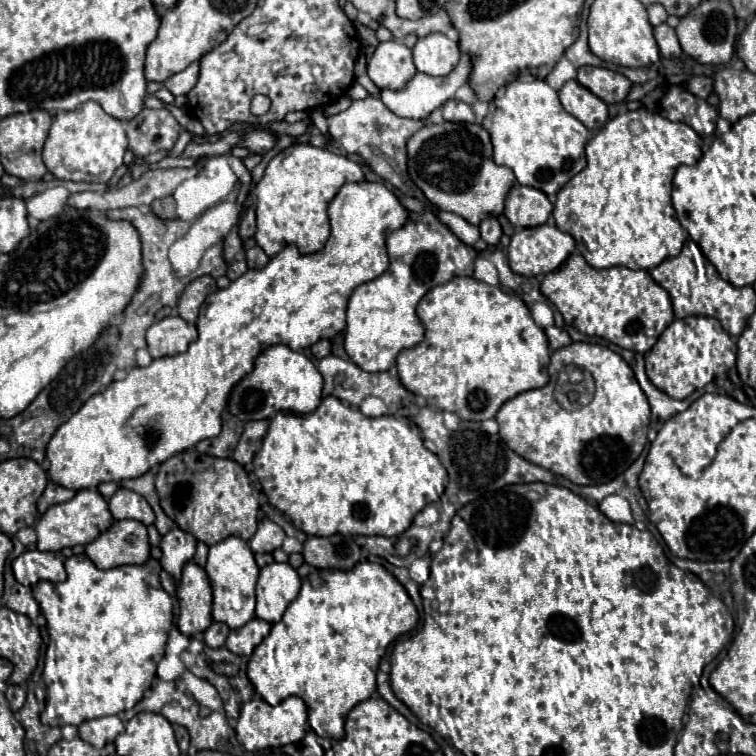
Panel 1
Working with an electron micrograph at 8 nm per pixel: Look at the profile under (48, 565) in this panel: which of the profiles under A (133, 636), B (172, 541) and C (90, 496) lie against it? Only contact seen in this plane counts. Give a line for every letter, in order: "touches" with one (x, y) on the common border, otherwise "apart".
A: touches (51, 581)
B: apart
C: touches (47, 550)

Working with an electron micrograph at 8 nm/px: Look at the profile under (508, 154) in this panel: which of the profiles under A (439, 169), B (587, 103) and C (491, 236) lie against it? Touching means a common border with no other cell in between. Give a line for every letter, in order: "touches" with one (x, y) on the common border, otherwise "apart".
A: touches (492, 154)
B: touches (572, 114)
C: apart

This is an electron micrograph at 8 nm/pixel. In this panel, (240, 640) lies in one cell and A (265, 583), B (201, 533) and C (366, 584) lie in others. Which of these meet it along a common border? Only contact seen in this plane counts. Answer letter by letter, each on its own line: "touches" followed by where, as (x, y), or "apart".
A: touches (264, 620)
B: apart
C: touches (260, 642)

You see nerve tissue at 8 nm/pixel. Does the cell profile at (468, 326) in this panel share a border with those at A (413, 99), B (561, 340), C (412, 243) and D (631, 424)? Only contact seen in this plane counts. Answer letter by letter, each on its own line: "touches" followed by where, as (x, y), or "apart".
A: apart
B: touches (547, 340)
C: touches (420, 318)
D: touches (529, 389)

